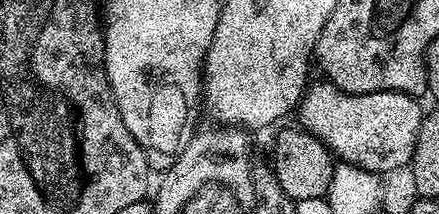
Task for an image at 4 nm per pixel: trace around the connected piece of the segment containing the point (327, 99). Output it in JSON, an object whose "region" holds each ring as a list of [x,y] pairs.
{"region":[[[326,79],[308,84],[299,101],[298,124],[316,137],[340,162],[376,175],[406,170],[413,159],[423,122],[420,98],[401,91],[347,93]]]}

